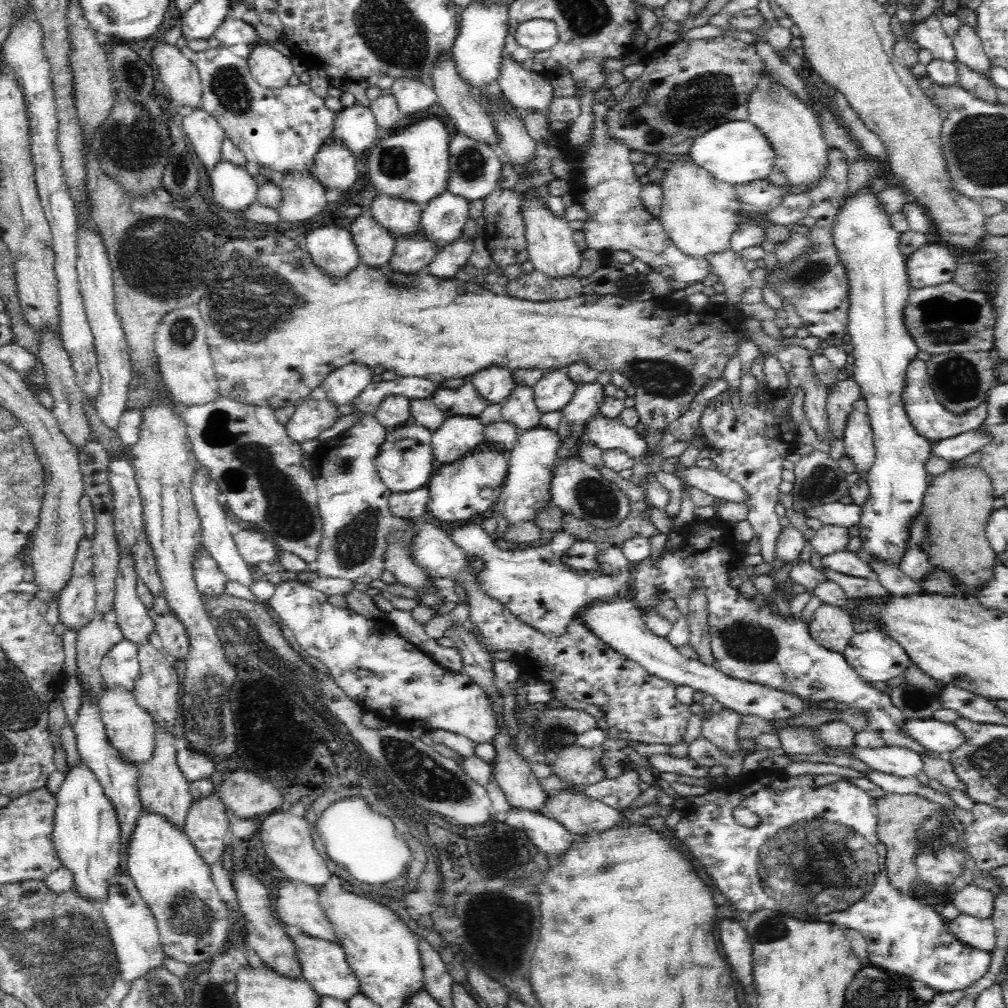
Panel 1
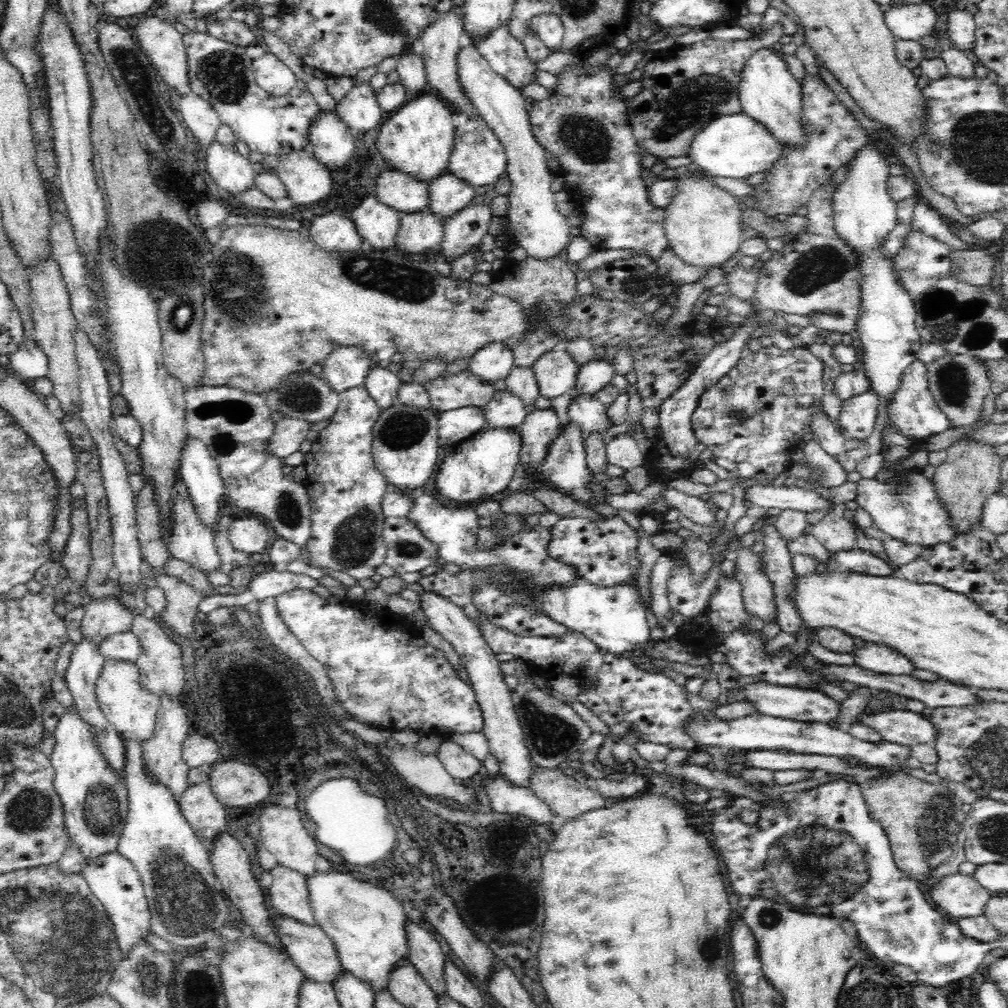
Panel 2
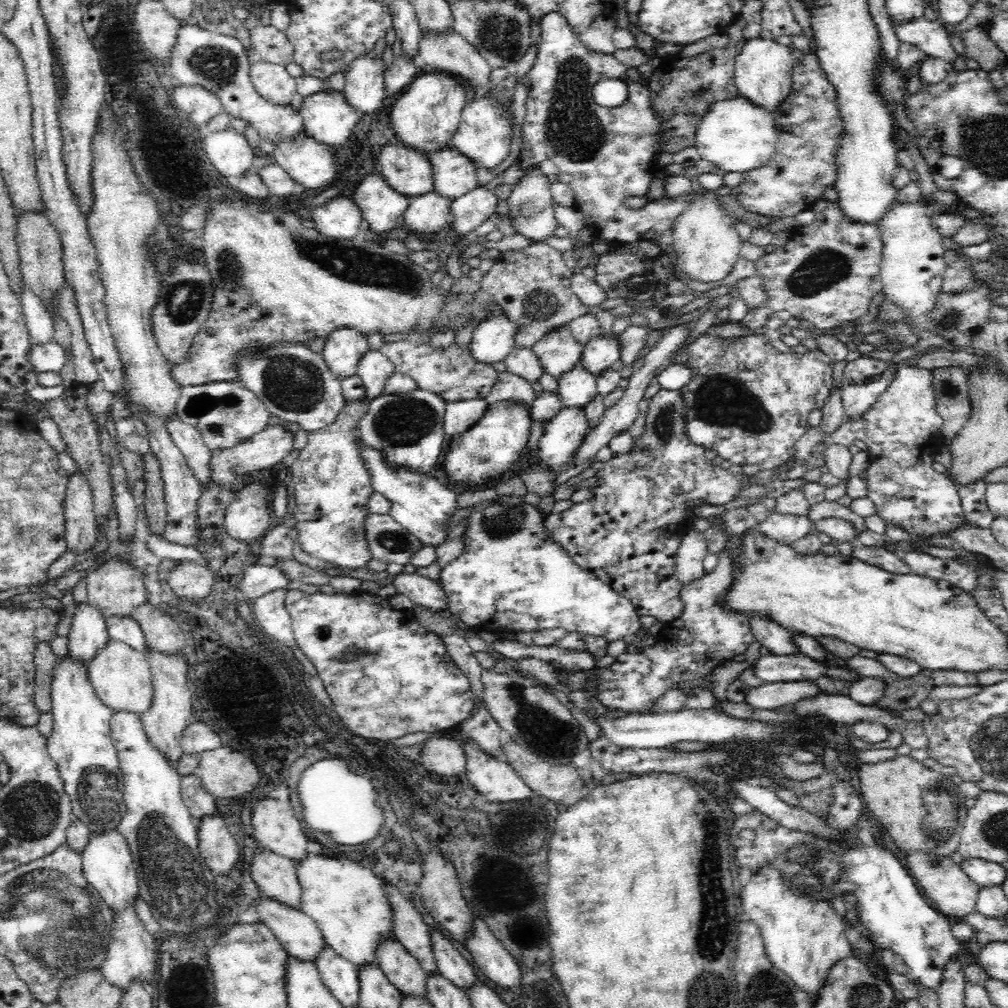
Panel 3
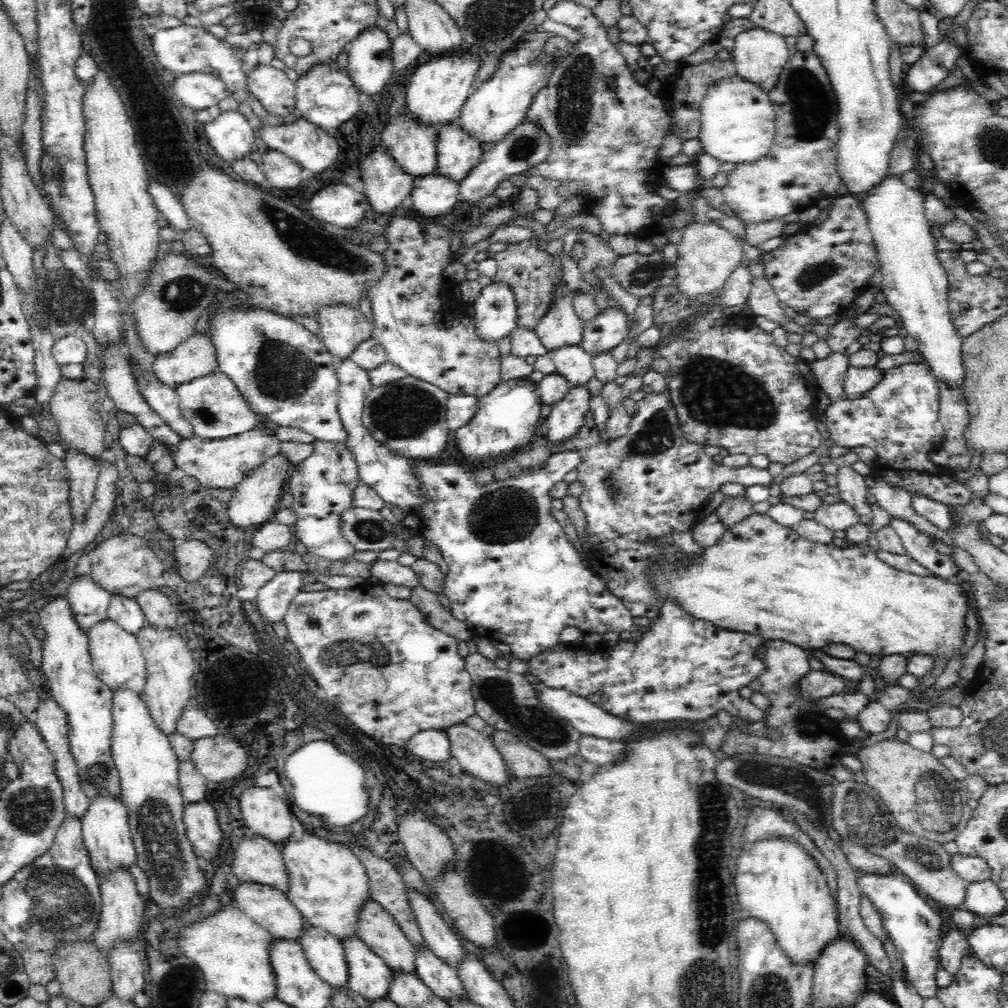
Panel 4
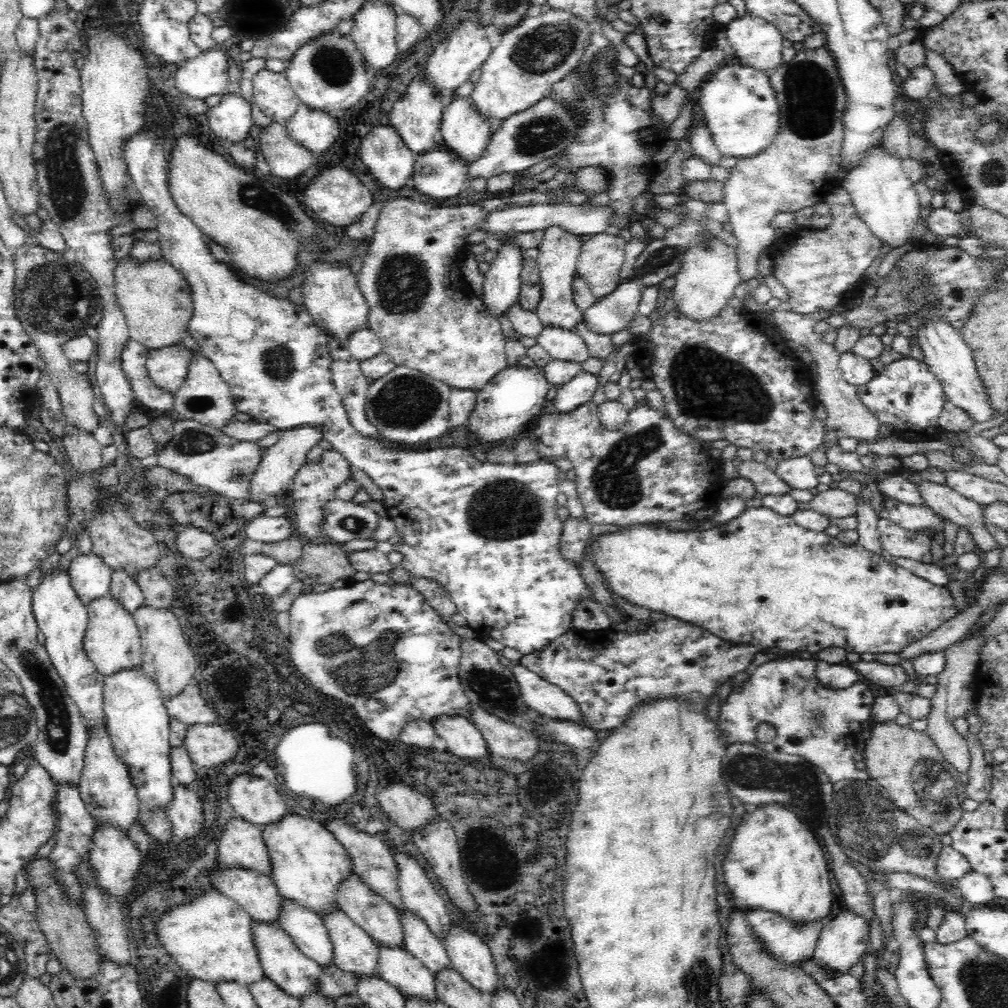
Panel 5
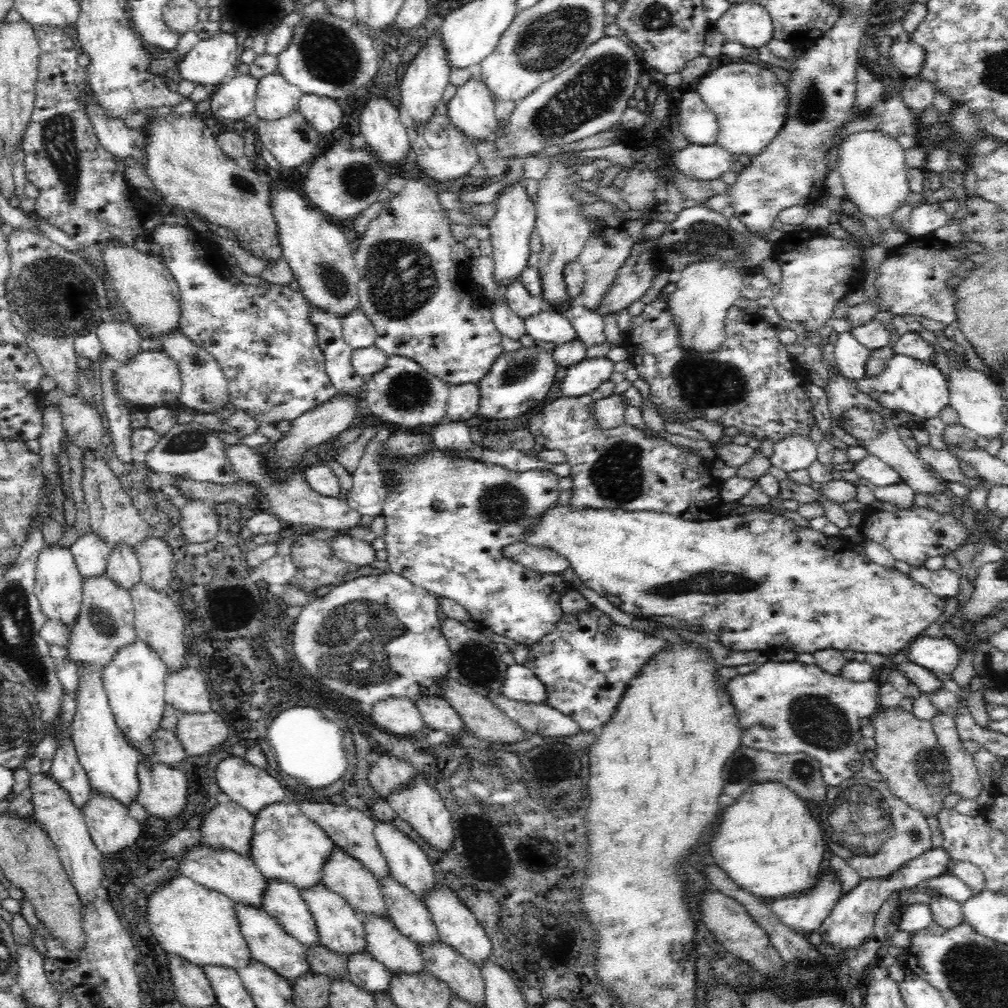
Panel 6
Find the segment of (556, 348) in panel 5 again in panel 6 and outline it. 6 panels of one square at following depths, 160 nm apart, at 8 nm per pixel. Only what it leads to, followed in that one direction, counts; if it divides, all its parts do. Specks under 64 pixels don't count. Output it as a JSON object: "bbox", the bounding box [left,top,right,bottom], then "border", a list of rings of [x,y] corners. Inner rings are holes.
{"bbox":[524,307,577,346],"border":[[[544,307],[538,314],[524,320],[526,333],[534,340],[554,342],[557,346],[576,341],[577,332],[562,312]]]}

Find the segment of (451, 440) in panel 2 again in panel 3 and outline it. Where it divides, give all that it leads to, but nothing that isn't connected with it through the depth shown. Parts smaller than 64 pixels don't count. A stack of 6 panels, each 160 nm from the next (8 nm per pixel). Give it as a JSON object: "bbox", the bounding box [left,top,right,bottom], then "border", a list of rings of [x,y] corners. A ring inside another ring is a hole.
{"bbox":[444,399,488,437],"border":[[[485,399],[447,403],[444,415],[444,432],[456,437],[471,429],[483,417],[488,406]]]}

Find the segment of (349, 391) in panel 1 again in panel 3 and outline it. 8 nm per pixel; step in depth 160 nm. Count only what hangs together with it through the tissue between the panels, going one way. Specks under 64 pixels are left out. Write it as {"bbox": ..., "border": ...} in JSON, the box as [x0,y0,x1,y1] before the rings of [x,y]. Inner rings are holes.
{"bbox":[323,329,370,381],"border":[[[336,329],[324,344],[323,358],[337,381],[355,377],[360,360],[370,350],[368,339],[356,329]]]}

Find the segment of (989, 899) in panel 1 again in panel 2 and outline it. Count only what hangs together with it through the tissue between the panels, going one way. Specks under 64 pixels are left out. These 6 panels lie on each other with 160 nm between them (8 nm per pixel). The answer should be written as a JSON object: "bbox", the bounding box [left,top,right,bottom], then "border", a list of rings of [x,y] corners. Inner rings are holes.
{"bbox":[928,873,991,921],"border":[[[962,873],[931,880],[928,886],[934,904],[954,921],[982,914],[991,897],[972,875]]]}

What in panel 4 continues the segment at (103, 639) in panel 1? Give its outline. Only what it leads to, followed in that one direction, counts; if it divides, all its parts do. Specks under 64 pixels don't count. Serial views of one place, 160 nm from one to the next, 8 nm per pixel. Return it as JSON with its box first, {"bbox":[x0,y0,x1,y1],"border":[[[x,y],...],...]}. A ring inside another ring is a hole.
{"bbox":[87,535,165,600],"border":[[[112,535],[97,544],[87,555],[90,557],[93,584],[104,589],[109,596],[122,596],[125,600],[134,600],[138,594],[157,588],[165,571],[164,563],[152,547],[138,535]]]}

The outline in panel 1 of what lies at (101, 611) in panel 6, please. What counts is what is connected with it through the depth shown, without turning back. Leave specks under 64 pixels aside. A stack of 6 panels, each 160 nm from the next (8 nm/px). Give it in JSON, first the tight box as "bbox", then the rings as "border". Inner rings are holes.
{"bbox":[100,686,158,767],"border":[[[104,686],[102,696],[100,699],[100,715],[106,726],[108,741],[127,762],[137,767],[146,765],[154,756],[155,734],[158,732],[157,727],[154,726],[153,718],[138,706],[132,692],[118,688],[108,690]]]}

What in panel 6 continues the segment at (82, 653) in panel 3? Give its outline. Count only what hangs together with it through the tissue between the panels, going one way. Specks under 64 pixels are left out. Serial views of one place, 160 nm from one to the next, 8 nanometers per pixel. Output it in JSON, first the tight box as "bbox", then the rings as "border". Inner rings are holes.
{"bbox":[69,529,112,580],"border":[[[92,529],[80,536],[69,548],[74,555],[82,580],[106,573],[107,560],[112,548],[104,544]]]}

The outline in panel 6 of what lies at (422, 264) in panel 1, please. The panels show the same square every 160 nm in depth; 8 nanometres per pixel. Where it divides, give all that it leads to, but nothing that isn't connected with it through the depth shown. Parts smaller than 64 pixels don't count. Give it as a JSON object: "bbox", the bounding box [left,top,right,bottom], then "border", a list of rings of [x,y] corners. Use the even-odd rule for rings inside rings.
{"bbox":[411,109,479,182],"border":[[[442,109],[436,110],[431,120],[423,128],[418,129],[412,136],[411,151],[418,168],[426,177],[433,178],[435,182],[450,182],[460,176],[468,174],[468,171],[479,161],[477,150],[465,136],[457,132]]]}

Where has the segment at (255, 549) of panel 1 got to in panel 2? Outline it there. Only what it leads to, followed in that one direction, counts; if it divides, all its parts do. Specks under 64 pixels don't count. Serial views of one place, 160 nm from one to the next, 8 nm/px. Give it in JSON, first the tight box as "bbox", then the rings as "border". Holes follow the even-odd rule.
{"bbox":[226,518,273,555],"border":[[[234,518],[229,524],[226,532],[229,534],[229,540],[236,550],[258,555],[271,544],[273,536],[268,530],[267,524],[258,518]]]}

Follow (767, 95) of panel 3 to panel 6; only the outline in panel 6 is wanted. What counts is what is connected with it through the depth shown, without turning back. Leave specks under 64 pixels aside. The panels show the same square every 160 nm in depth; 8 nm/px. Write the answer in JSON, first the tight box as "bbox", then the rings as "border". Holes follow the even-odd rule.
{"bbox":[713,3,773,48],"border":[[[731,3],[730,8],[713,23],[713,27],[727,38],[728,41],[760,48],[773,38],[769,12],[758,4]]]}

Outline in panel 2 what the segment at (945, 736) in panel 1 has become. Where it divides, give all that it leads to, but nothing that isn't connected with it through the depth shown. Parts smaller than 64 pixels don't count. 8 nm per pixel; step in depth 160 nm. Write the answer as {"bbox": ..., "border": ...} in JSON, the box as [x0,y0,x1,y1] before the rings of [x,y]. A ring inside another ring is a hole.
{"bbox":[857,710,936,746],"border":[[[888,710],[866,714],[864,711],[857,717],[859,724],[876,730],[882,741],[914,746],[914,744],[935,744],[936,729],[920,713],[907,710]]]}

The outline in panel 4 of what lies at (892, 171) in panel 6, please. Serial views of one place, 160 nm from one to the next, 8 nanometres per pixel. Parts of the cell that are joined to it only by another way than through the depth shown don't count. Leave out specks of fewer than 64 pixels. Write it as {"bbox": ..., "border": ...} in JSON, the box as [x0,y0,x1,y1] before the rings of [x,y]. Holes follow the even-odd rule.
{"bbox":[862,173,964,391],"border":[[[890,173],[886,180],[870,192],[862,202],[868,216],[868,227],[877,247],[879,270],[882,270],[883,293],[888,305],[900,312],[903,328],[918,342],[917,351],[931,374],[948,388],[964,391],[964,362],[962,340],[949,312],[947,298],[948,274],[940,263],[939,252],[934,248],[934,236],[924,212],[925,192],[907,187]]]}

